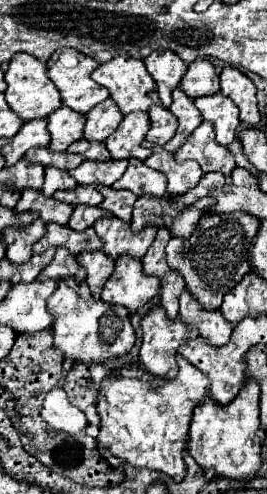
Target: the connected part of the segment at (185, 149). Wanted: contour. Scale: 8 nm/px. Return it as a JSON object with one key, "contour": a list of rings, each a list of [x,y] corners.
{"contour":[[[203,121],[187,137],[187,141],[175,153],[175,159],[177,161],[193,159],[201,165],[203,173],[221,171],[225,177],[229,177],[229,173],[235,169],[235,155],[227,147],[223,147],[215,141],[213,125],[209,125],[207,121]]]}

